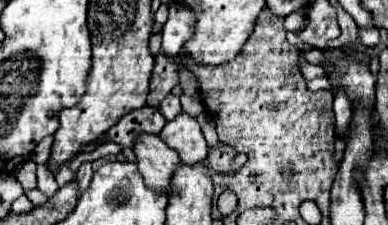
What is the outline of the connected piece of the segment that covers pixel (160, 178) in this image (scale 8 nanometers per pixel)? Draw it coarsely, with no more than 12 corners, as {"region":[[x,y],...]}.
{"region":[[139,133],[133,151],[145,185],[167,193],[179,155]]}

